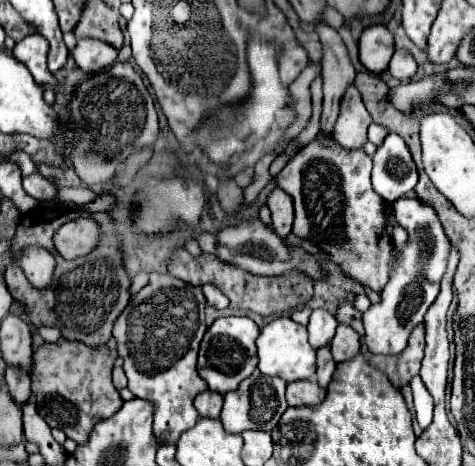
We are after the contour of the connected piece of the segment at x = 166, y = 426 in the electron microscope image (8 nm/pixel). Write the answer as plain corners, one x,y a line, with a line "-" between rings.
153,272
149,276
149,284
145,288
141,288
141,292
137,292
127,308
121,312
121,316
115,320
113,326
113,336
117,340
117,352
119,356
125,360
123,370
129,378
129,390
143,400
151,400
153,402
153,432
155,438
159,442
177,442
179,436
193,428
199,414
193,408
193,398
207,390
207,382
203,382
197,374
197,352
199,352
199,342
207,330
205,324
205,296
201,292
201,288
195,288
175,276
169,274
157,274

